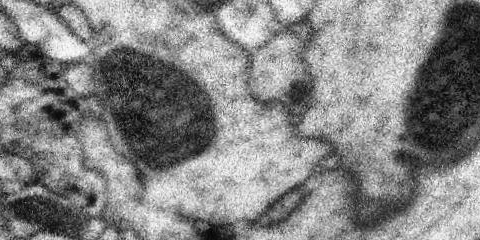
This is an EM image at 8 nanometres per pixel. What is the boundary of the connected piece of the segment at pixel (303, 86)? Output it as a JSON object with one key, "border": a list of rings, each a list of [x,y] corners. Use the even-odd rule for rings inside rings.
{"border":[[[308,20],[282,29],[266,42],[251,59],[249,86],[251,94],[263,104],[269,101],[281,102],[291,114],[303,116],[313,96],[311,73],[304,59],[304,52],[313,34]]]}

